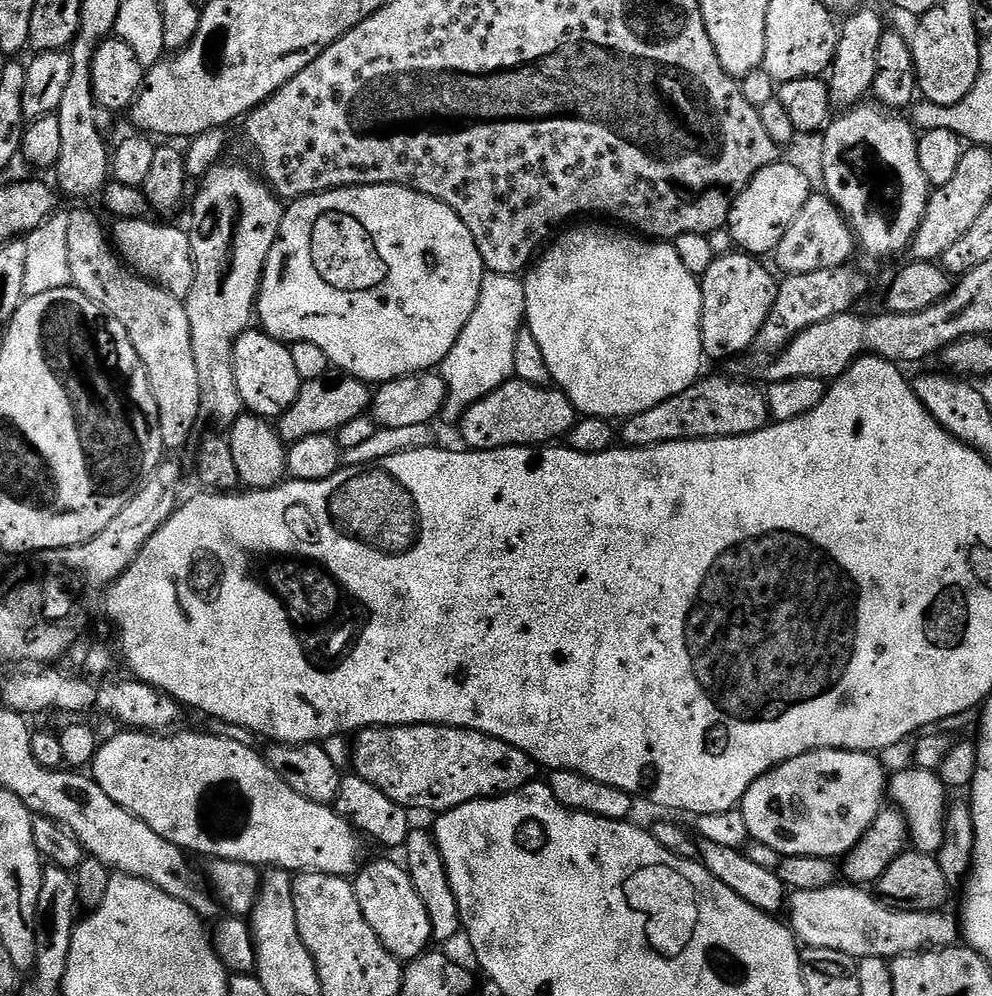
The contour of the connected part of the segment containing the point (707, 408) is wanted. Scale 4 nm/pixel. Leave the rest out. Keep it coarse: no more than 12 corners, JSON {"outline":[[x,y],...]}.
{"outline":[[708,376],[619,429],[630,448],[768,427],[763,387]]}

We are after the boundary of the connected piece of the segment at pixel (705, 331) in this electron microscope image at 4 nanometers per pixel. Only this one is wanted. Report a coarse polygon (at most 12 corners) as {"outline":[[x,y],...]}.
{"outline":[[739,250],[700,280],[709,361],[755,345],[777,277]]}

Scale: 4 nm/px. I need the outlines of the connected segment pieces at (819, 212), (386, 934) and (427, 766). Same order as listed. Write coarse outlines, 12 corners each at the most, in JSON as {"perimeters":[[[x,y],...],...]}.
{"perimeters":[[[824,194],[774,253],[784,276],[842,268],[854,233]],[[407,867],[355,873],[358,906],[397,960],[429,951],[426,906]],[[447,724],[365,728],[355,775],[431,814],[534,780],[504,740]]]}

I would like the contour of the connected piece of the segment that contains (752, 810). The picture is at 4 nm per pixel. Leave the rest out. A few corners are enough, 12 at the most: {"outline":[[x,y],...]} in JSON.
{"outline":[[818,748],[738,810],[780,856],[843,858],[885,803],[870,752]]}

